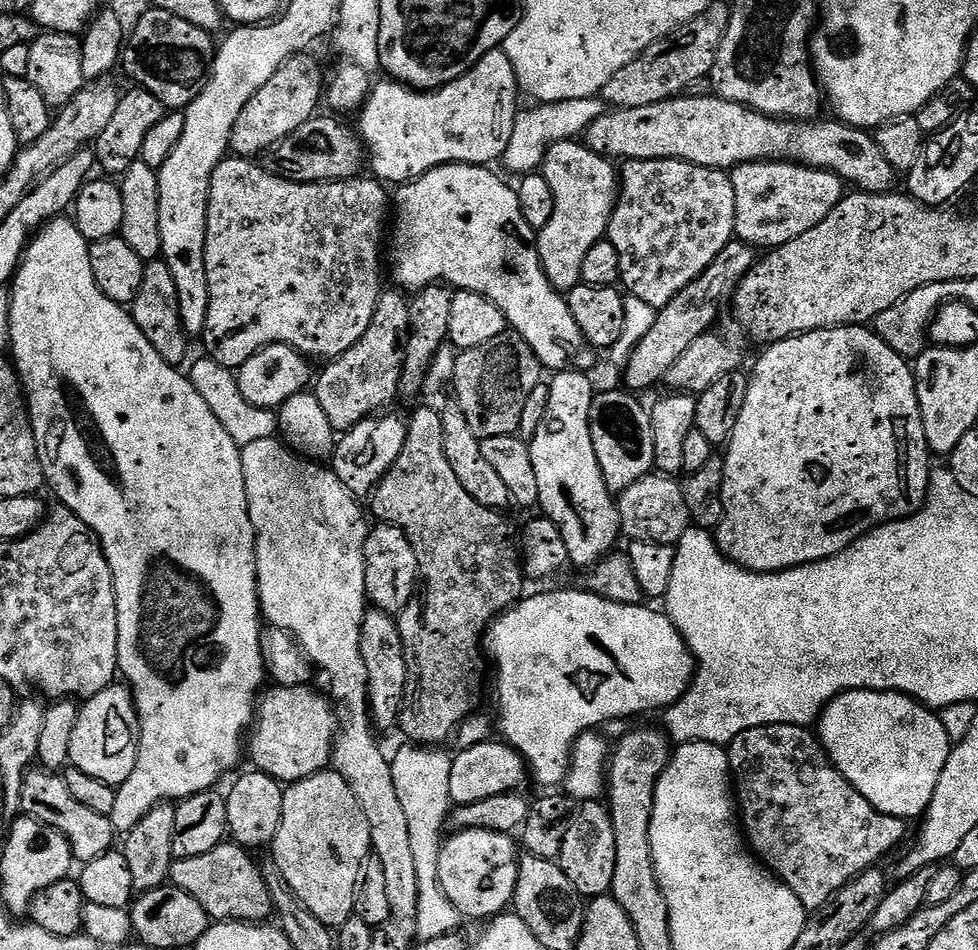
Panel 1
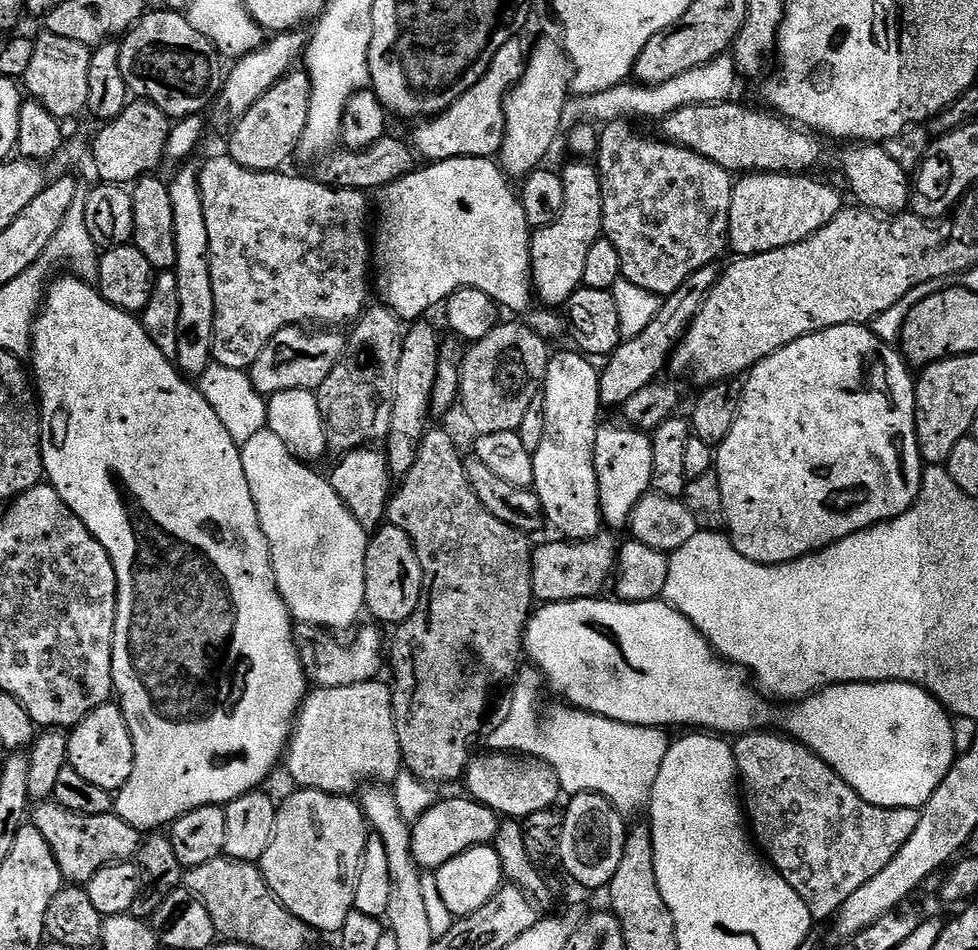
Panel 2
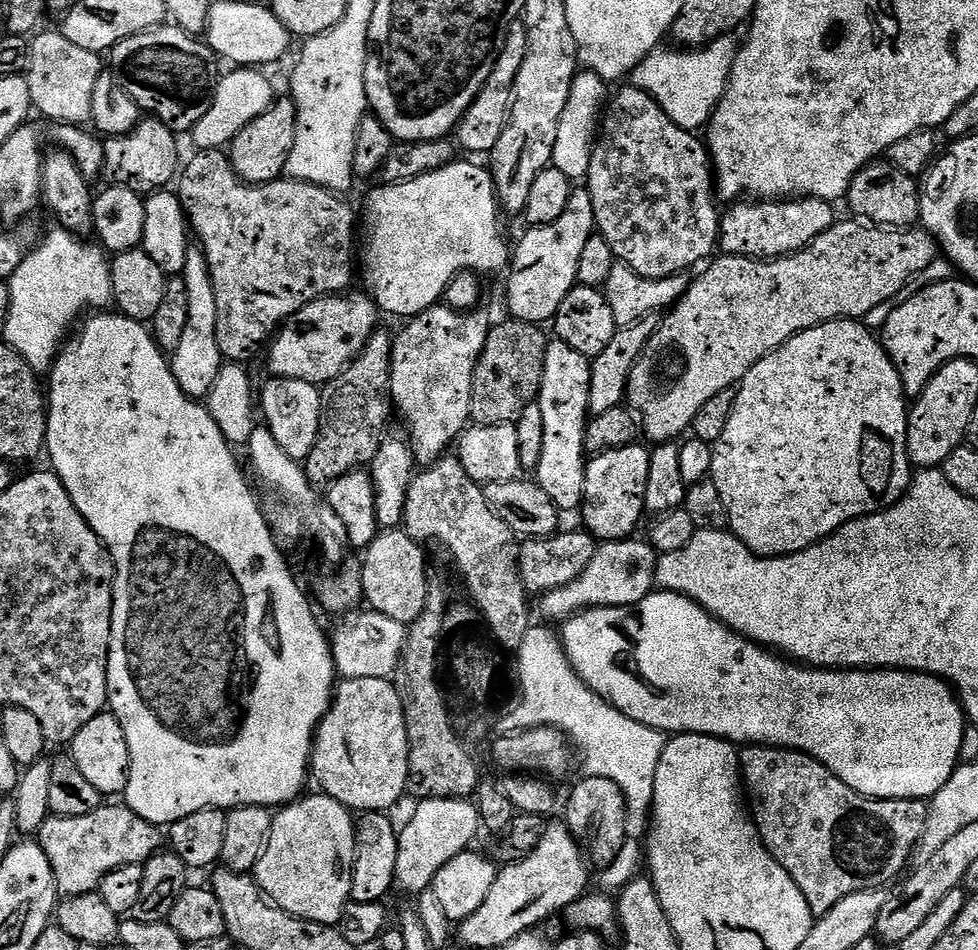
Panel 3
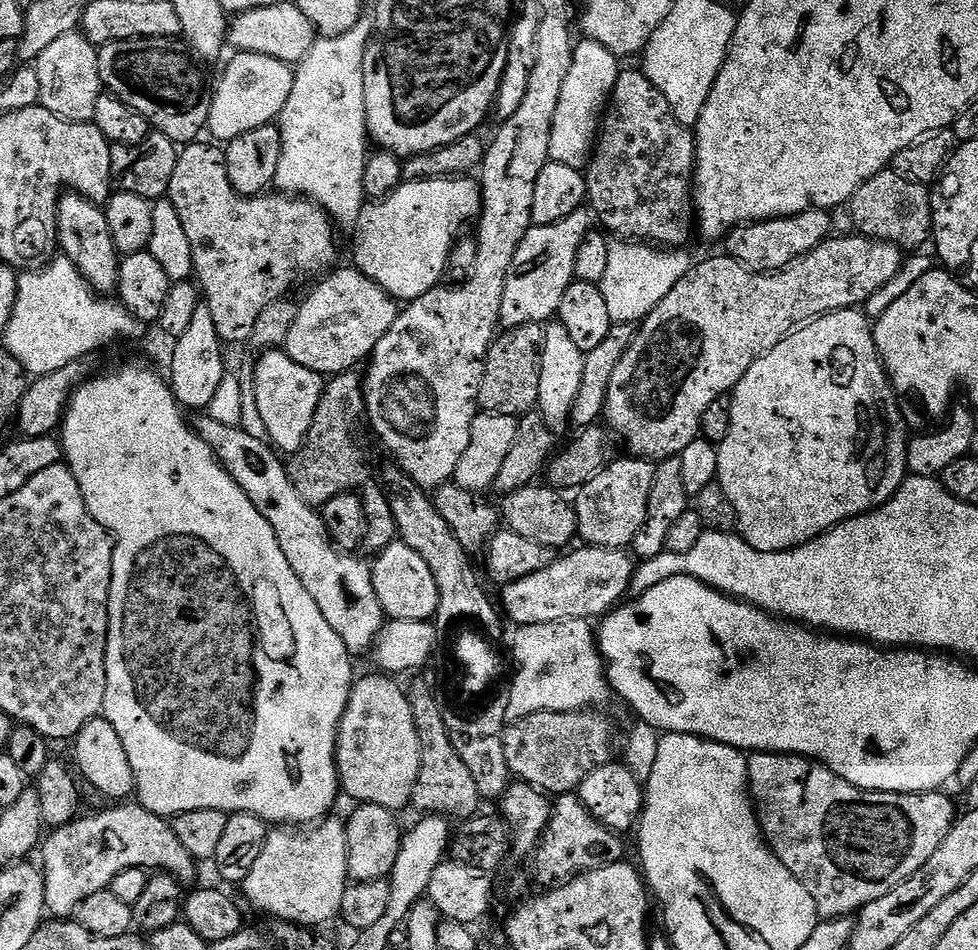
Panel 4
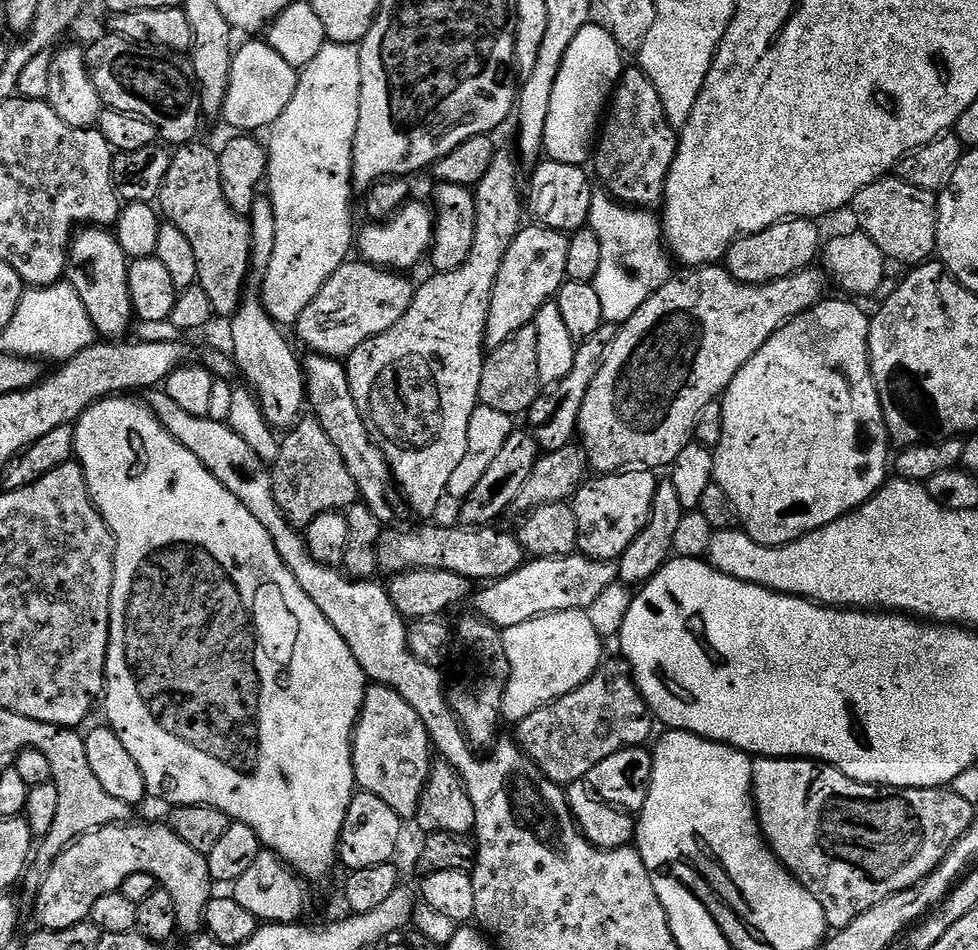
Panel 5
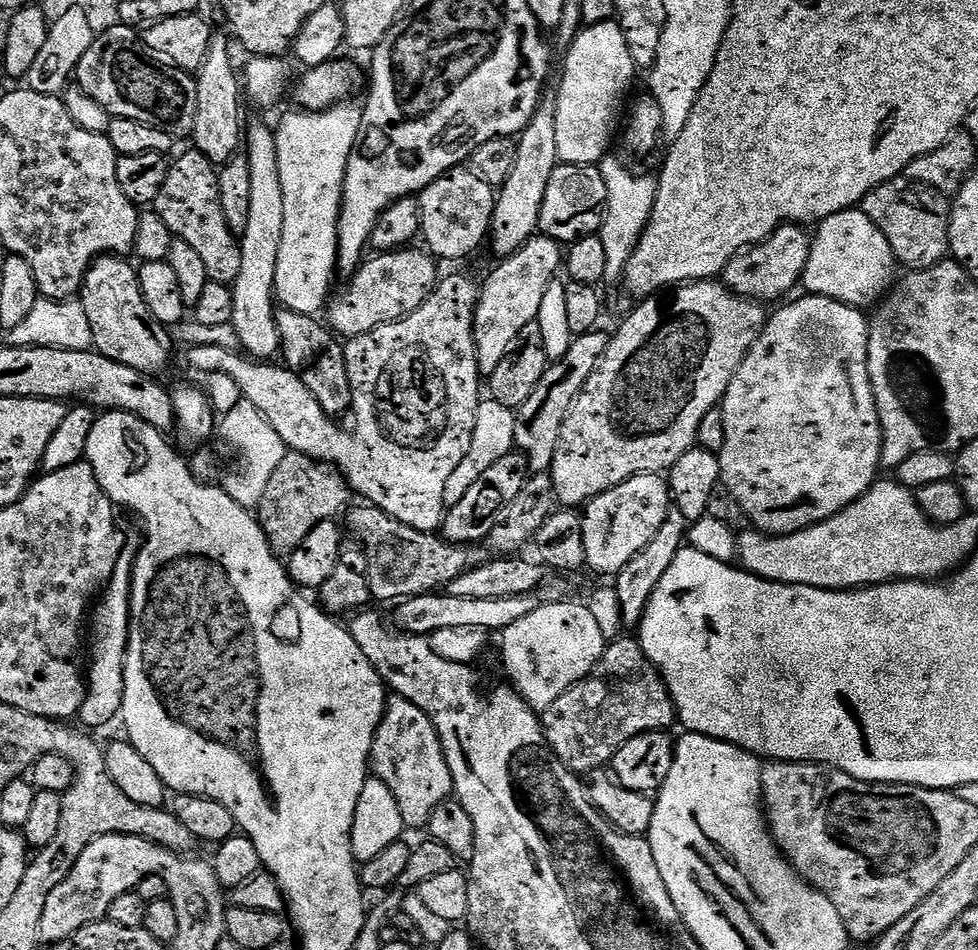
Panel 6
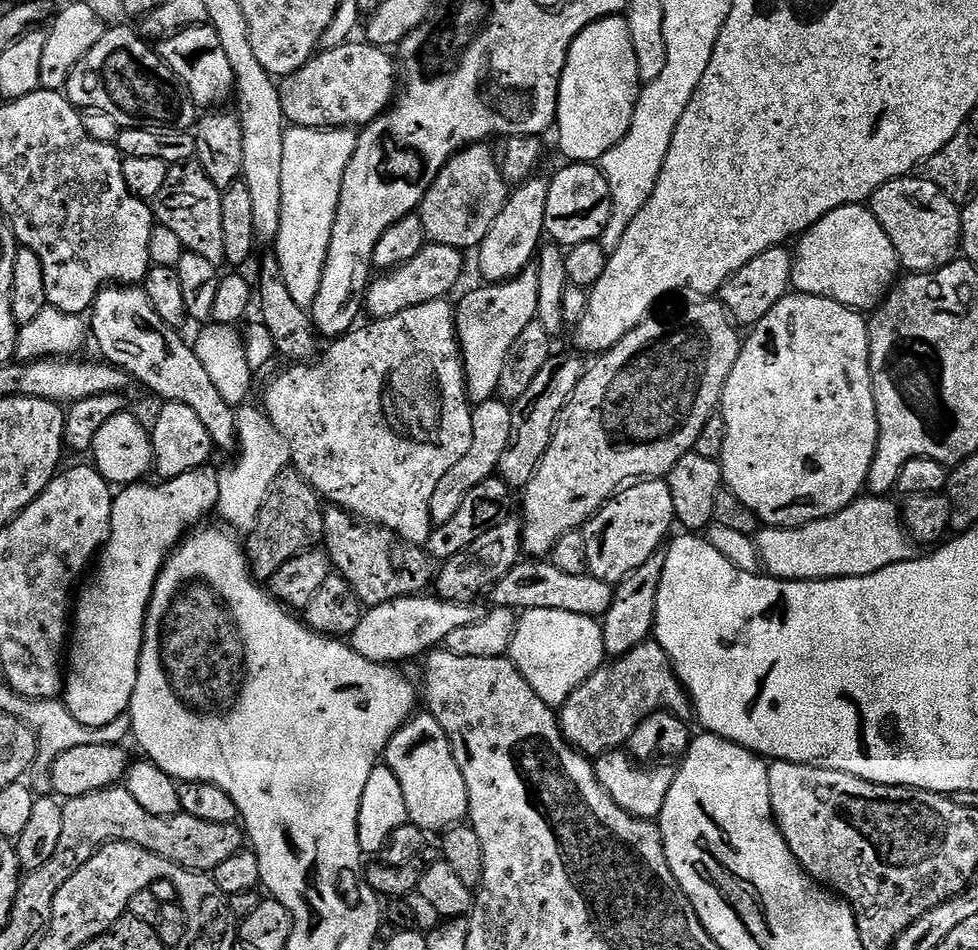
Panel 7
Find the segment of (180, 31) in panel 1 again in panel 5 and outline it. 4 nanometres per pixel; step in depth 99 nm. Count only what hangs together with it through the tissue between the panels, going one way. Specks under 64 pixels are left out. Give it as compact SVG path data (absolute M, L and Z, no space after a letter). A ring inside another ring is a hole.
M107 34L87 49L90 78L107 107L141 116L158 129L165 145L190 144L197 139L202 121L202 98L187 55L171 50L153 50L137 41Z

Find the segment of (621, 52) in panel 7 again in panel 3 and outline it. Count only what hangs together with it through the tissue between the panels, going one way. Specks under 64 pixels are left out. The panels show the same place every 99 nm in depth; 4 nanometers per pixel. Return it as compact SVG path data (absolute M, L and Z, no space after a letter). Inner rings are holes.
M587 70L577 71L574 82L570 86L570 98L566 98L566 110L562 110L562 118L558 122L558 139L552 147L551 167L562 170L566 178L580 182L587 177L590 170L592 149L598 139L598 129L610 99L609 81L603 80L598 74Z

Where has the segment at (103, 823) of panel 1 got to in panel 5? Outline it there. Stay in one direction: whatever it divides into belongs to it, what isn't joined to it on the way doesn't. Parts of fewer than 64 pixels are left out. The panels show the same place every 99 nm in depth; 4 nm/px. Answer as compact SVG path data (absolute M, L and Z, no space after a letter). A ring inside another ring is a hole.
M136 823L111 824L88 832L73 840L72 845L53 862L36 900L36 916L40 919L41 929L57 932L85 923L100 898L118 892L130 874L139 872L154 874L157 885L165 888L170 898L174 898L181 933L196 934L204 928L204 911L214 899L214 881L207 855L182 842L182 838L178 838L167 823Z

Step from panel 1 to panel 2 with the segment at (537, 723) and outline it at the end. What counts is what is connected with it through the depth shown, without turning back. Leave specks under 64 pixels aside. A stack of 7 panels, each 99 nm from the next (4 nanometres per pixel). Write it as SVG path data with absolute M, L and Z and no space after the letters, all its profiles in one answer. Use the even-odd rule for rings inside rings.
M593 598L591 600L567 600L557 604L544 604L533 611L527 628L524 629L523 651L533 660L531 663L538 669L543 683L548 684L560 696L565 696L567 703L582 711L593 712L596 715L604 715L618 722L633 724L638 727L670 729L671 724L693 724L693 729L707 730L712 734L728 734L724 732L736 732L735 734L747 734L757 730L764 730L769 727L772 720L771 699L765 698L746 679L745 669L739 664L730 664L727 660L717 656L716 651L708 645L706 639L697 628L692 625L683 614L672 607L663 599L647 600L641 604L629 604L621 602L619 599L604 600L605 598Z

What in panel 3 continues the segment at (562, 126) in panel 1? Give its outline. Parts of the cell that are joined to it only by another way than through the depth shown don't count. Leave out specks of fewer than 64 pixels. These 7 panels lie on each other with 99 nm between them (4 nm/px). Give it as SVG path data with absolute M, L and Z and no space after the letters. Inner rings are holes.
M732 34L719 36L703 48L691 50L658 47L632 72L631 87L641 88L646 94L650 94L650 98L654 98L658 106L666 110L670 122L682 126L688 132L699 133L712 119L722 94L728 89L728 79L738 51L736 38Z

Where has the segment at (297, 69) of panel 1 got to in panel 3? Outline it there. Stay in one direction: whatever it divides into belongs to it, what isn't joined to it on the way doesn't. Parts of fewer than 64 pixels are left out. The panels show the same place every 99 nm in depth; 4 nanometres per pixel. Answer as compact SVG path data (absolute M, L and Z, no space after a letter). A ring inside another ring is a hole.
M277 98L265 112L258 114L250 126L242 126L242 130L233 138L226 149L228 161L232 163L236 177L246 184L269 184L284 176L284 167L290 158L290 150L294 150L294 134L298 134L298 112L296 104L290 98Z

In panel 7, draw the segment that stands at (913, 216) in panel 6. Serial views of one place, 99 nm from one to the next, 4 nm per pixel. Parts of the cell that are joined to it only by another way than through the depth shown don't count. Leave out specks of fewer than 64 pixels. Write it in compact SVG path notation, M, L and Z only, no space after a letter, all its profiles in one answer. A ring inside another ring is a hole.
M916 174L886 182L872 195L874 218L886 230L901 265L909 273L936 272L957 259L962 248L960 238L961 205L952 200L934 182Z

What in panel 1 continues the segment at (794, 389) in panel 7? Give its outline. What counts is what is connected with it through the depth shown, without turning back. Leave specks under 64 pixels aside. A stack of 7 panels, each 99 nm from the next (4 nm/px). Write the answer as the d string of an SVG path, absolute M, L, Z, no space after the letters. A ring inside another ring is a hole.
M845 326L843 328L819 328L813 332L801 332L798 336L791 336L785 340L779 340L776 344L769 344L763 349L764 352L760 356L760 361L756 364L756 369L750 372L748 389L746 390L746 402L742 402L742 414L738 414L738 426L734 426L734 434L728 439L724 457L724 481L722 482L722 502L724 503L724 517L719 528L715 529L716 546L724 553L728 559L733 560L735 564L741 564L746 570L751 572L785 572L788 568L797 568L803 564L810 562L818 562L825 560L831 556L836 556L842 550L846 550L846 546L850 546L852 542L860 536L864 536L872 528L877 528L879 524L887 524L890 520L902 520L906 516L912 515L922 505L928 493L928 478L930 475L930 453L928 443L926 442L926 434L922 430L922 414L918 406L918 394L916 393L916 377L913 369L910 367L909 361L899 356L890 348L868 326Z

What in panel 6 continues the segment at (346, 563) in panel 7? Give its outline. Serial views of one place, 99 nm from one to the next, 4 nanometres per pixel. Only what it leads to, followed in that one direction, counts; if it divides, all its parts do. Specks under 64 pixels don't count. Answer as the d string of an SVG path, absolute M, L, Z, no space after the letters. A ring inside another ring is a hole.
M353 507L347 513L347 531L364 545L364 553L368 559L366 571L373 601L403 602L413 596L422 596L426 592L443 589L450 582L454 582L454 578L481 563L479 547L450 544L443 535L414 530L414 526L406 526L390 518L390 514L386 514L380 508L363 507Z

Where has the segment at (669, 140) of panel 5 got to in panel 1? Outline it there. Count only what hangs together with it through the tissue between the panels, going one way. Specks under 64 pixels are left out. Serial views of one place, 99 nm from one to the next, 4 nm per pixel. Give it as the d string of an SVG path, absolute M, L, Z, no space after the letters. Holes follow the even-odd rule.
M650 158L649 160L625 160L618 172L620 190L616 198L616 209L612 212L612 217L608 223L607 240L612 243L614 250L618 250L620 255L620 284L626 289L627 295L634 298L642 298L642 302L647 302L649 306L654 306L657 310L665 308L673 298L694 278L698 278L722 254L722 250L735 237L736 234L736 207L734 206L734 186L732 177L727 171L719 168L707 168L691 164L685 160L671 160L670 158Z

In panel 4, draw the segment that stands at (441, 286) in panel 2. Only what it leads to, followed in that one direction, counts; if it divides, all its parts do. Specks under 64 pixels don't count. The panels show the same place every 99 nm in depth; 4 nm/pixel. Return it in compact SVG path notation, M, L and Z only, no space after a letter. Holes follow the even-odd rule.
M445 178L442 180L410 180L401 183L384 200L365 203L354 229L356 241L352 244L354 267L366 274L386 294L397 302L411 302L422 298L431 288L445 279L448 255L461 235L460 227L477 219L480 214L480 185L472 178Z

